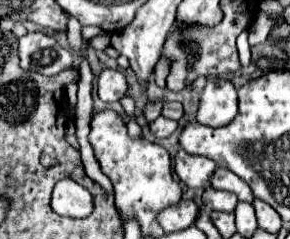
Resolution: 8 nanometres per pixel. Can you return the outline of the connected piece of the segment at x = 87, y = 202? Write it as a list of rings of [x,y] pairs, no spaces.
[[[61,179],[53,189],[51,209],[63,217],[84,218],[93,211],[93,195],[73,179]]]

